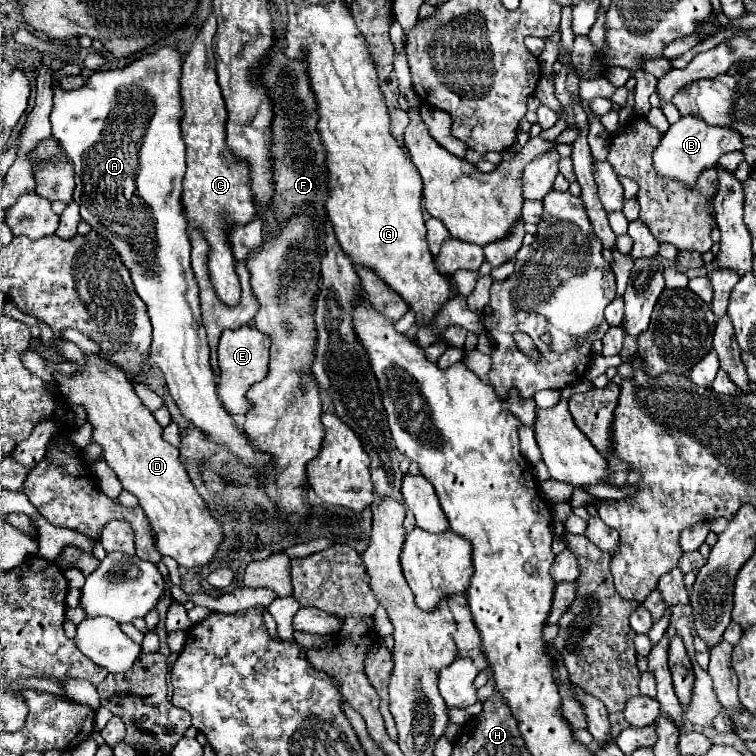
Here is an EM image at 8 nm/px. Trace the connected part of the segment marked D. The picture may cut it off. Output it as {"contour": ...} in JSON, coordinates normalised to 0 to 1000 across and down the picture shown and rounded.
{"contour":[[[114,470],[114,475],[114,485],[103,485],[103,493],[90,501],[74,493],[85,525],[93,533],[114,538],[116,557],[124,562],[122,583],[135,589],[138,610],[156,628],[161,644],[185,663],[185,671],[206,702],[209,729],[225,734],[246,753],[278,747],[296,716],[294,692],[283,687],[254,642],[246,618],[235,607],[238,597],[214,581],[214,565],[188,536],[185,525],[177,520],[175,504],[161,488],[138,480],[132,470]]]}

